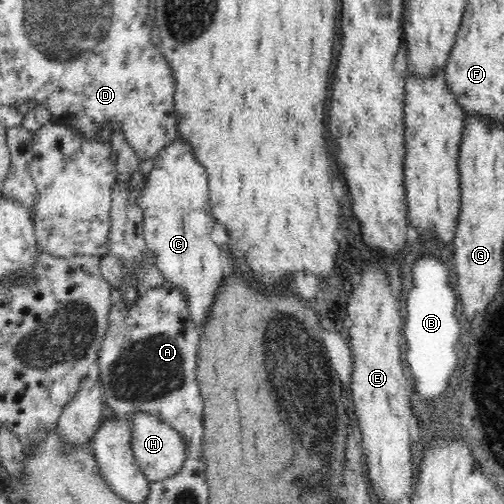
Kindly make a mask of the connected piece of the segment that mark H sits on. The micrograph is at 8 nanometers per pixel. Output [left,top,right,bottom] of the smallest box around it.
[131,412,186,483]

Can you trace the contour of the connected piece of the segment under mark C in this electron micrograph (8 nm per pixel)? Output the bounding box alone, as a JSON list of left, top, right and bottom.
[137,136,228,328]

